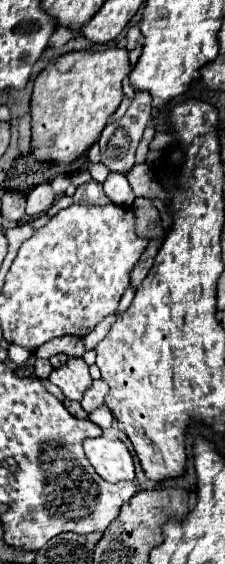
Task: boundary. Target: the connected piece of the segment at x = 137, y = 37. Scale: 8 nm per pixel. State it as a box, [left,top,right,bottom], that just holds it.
[126,26,144,66]

